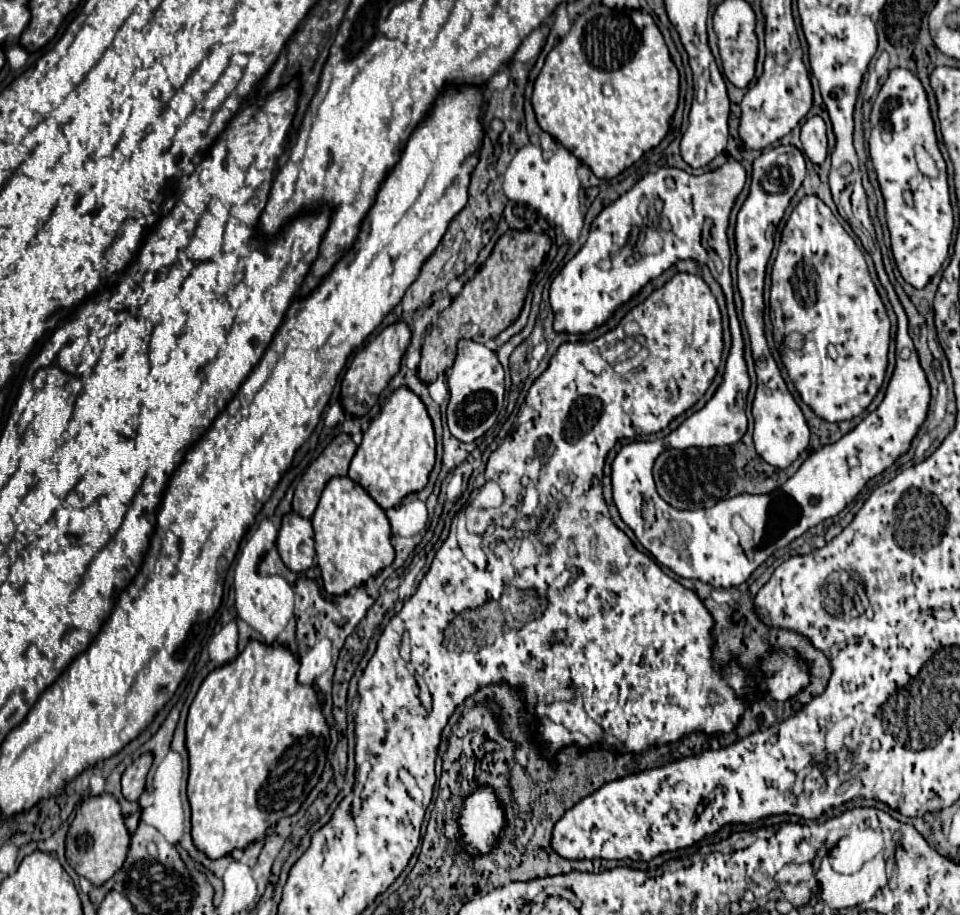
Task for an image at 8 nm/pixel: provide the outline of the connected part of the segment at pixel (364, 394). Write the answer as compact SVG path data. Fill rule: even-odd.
M394 322L386 328L382 328L352 360L344 380L342 380L342 392L340 400L348 414L352 416L364 416L378 400L380 392L388 386L390 378L400 370L400 360L404 350L408 348L408 342L412 338L412 330L408 330L406 322Z

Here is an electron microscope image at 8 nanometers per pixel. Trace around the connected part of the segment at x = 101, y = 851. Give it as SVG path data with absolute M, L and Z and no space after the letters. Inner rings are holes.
M112 794L88 796L80 804L80 812L72 820L66 834L66 858L78 876L88 878L94 886L110 880L124 864L130 846L130 832L124 824L124 816L118 800Z

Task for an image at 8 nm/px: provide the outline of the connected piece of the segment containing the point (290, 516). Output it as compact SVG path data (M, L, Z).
M294 510L288 512L282 518L276 548L282 556L282 562L292 572L304 572L312 568L316 558L312 522L308 518L300 518L300 514L296 514Z

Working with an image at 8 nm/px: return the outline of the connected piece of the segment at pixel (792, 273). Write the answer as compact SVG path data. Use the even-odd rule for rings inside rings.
M818 196L802 198L802 202L794 208L790 220L786 222L778 256L772 266L772 286L776 288L778 302L784 310L786 334L798 332L800 336L804 336L800 350L784 346L780 352L782 364L786 366L786 372L794 382L796 390L800 392L802 400L814 410L816 416L828 422L842 422L860 416L882 388L886 376L890 318L868 274L862 250L856 246L850 234L842 228L830 208ZM828 344L836 346L836 360L828 356Z

